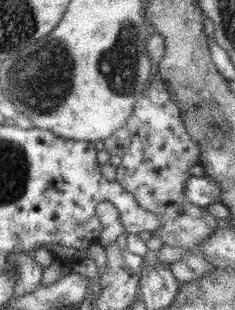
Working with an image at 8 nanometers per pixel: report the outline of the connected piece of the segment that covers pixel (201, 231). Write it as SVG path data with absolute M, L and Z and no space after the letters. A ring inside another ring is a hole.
M154 75L150 84L137 96L132 112L124 123L130 131L131 142L116 167L115 181L133 195L141 207L160 215L161 225L153 235L159 237L162 245L186 251L179 261L169 265L175 279L179 283L185 283L215 269L204 260L198 245L215 231L217 224L204 207L189 203L184 195L185 180L191 176L188 169L198 163L201 152L197 144L186 135L178 107L169 99L166 89L160 78Z

